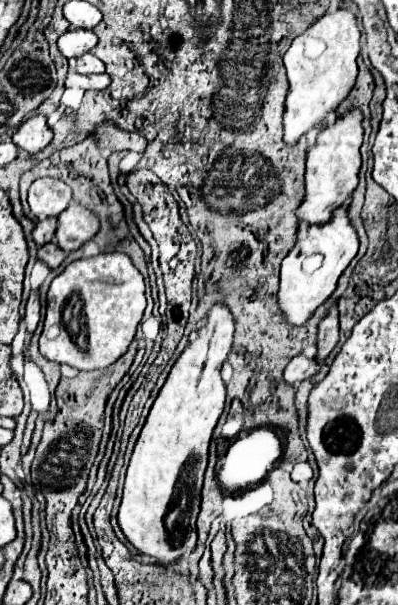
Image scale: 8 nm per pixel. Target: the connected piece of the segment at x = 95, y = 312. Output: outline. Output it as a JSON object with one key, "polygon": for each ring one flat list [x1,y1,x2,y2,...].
{"polygon":[[104,252,94,258,76,260,50,284,40,354,76,370,106,368,128,350,144,308,144,278,126,254]]}

